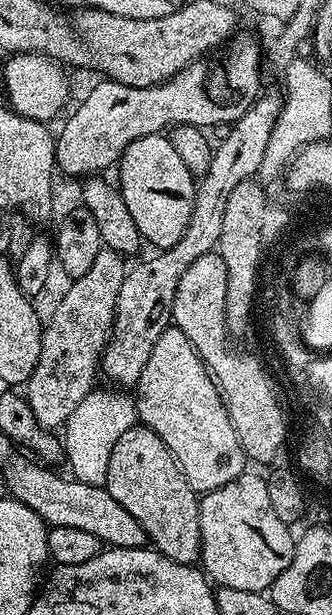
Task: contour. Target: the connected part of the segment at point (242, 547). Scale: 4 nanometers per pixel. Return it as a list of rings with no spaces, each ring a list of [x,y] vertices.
[[[252,471],[241,473],[231,483],[219,487],[215,491],[204,494],[200,498],[199,531],[201,532],[200,568],[214,586],[236,587],[243,591],[272,590],[275,579],[287,571],[287,563],[293,558],[295,533],[290,526],[279,519],[279,514],[271,503],[271,495],[267,495],[265,477],[256,477]]]

